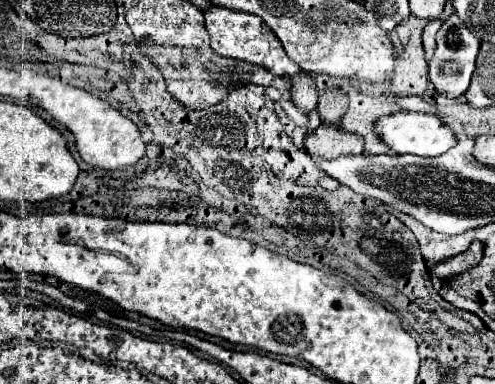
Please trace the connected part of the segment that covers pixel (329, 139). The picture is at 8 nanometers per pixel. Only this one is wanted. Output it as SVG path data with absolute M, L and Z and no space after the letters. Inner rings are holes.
M321 124L315 132L307 132L305 150L311 154L313 160L315 158L335 160L339 156L361 156L363 138L339 126Z

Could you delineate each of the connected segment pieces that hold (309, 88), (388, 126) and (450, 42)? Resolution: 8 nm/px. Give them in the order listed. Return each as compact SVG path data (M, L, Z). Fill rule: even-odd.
M299 72L291 76L291 100L293 104L303 112L309 114L317 108L317 88L313 82L313 76Z
M395 112L389 116L383 116L375 120L375 132L381 136L385 146L395 148L397 154L417 154L417 156L439 156L451 146L455 146L455 136L449 130L449 126L433 116L433 114L421 114L421 112Z
M451 14L437 32L437 50L435 56L429 62L429 80L433 82L435 90L447 98L459 98L467 92L471 74L475 70L475 58L479 54L479 38L475 38L467 26L463 26L463 20L457 14Z

